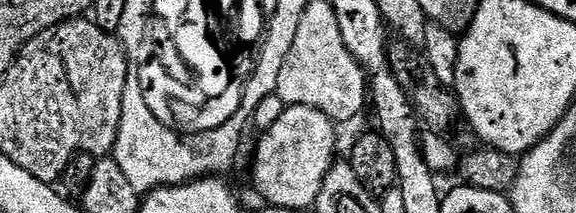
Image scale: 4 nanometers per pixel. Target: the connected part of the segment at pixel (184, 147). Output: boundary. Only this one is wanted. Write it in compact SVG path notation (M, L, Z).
M128 88L123 97L121 124L117 132L117 140L113 157L121 164L121 172L129 179L129 184L140 196L146 195L161 186L182 186L184 182L194 182L208 176L226 175L226 170L235 162L239 154L239 141L243 138L243 129L255 117L257 108L255 98L251 102L241 99L239 114L229 124L217 124L207 128L191 128L191 130L171 130L167 128L149 109L140 90Z

